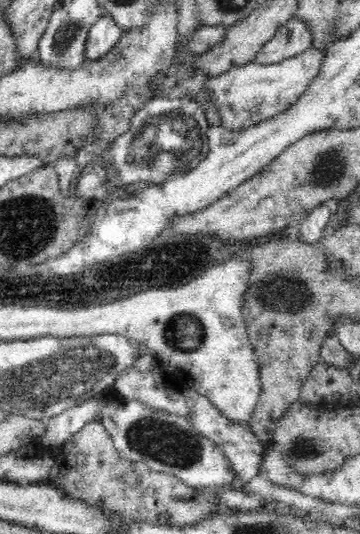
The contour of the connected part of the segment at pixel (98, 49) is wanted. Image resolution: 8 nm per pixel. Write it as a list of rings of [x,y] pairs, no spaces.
[[[101,17],[88,33],[85,43],[86,59],[98,61],[107,56],[121,39],[123,31],[111,17]]]

